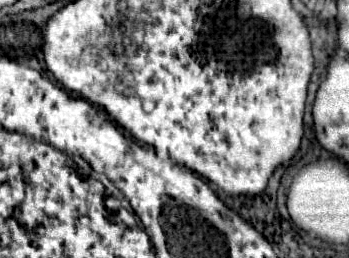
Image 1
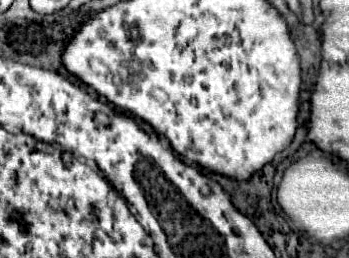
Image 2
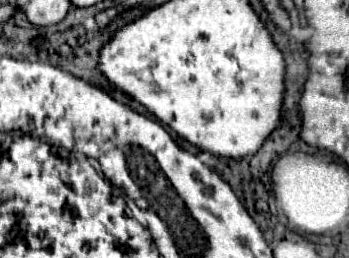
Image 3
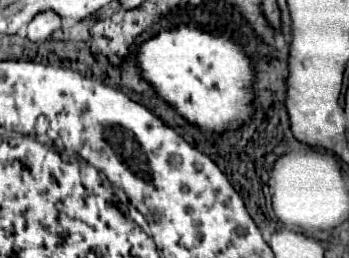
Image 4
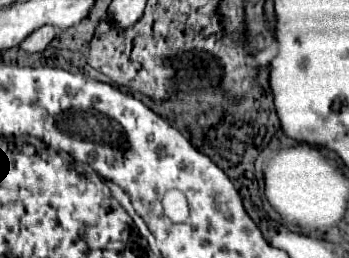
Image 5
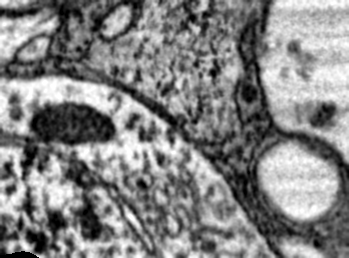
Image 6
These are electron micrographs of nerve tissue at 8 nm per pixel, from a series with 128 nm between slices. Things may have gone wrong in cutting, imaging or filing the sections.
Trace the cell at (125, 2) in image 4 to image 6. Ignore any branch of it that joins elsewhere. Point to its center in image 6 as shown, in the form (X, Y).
(120, 19)

